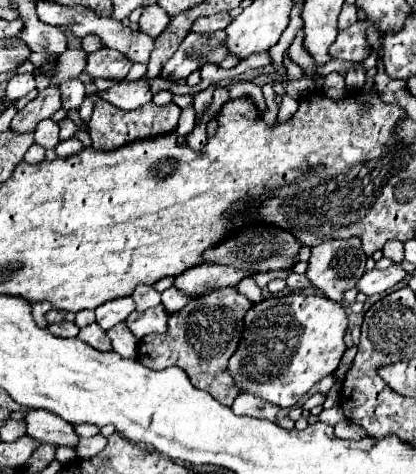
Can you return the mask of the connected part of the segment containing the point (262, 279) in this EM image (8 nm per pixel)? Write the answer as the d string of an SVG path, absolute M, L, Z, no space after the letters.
M284 270L259 272L250 276L250 278L252 278L260 288L266 287L269 281L275 278L286 280L287 277L288 273L287 271Z

